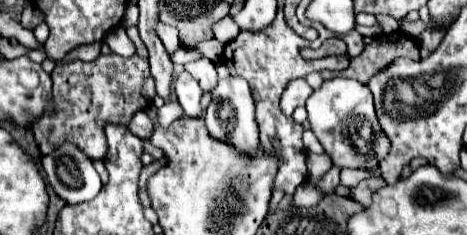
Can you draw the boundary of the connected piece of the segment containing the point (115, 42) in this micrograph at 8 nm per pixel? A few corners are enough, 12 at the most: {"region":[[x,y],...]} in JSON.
{"region":[[123,26],[110,30],[104,42],[113,54],[135,56],[135,46]]}

